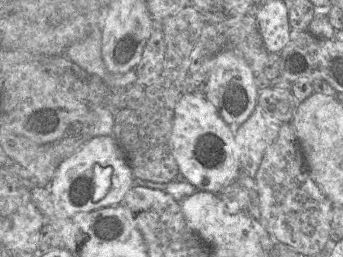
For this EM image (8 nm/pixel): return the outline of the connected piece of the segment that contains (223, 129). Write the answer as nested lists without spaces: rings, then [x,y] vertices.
[[[184,94],[178,100],[173,116],[172,148],[180,174],[198,190],[219,193],[239,176],[235,137],[206,97]]]

